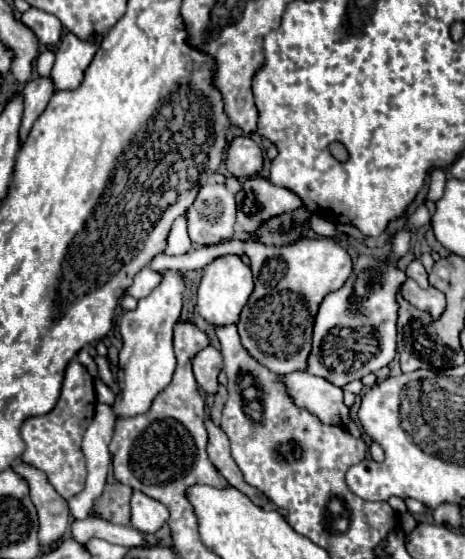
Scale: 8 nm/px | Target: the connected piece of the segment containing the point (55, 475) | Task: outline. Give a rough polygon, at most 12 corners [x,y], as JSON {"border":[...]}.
{"border":[[80,361],[66,367],[46,415],[20,429],[20,459],[66,501],[84,489],[80,449],[96,391]]}

